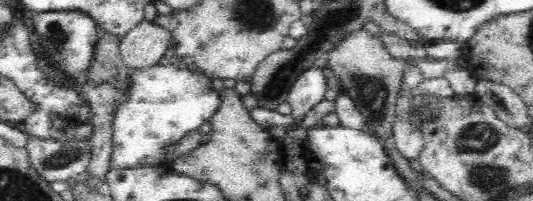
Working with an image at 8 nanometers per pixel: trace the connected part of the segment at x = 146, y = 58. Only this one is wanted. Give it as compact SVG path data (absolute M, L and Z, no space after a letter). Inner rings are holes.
M141 20L122 35L119 54L127 71L159 64L170 48L170 31L149 20Z

